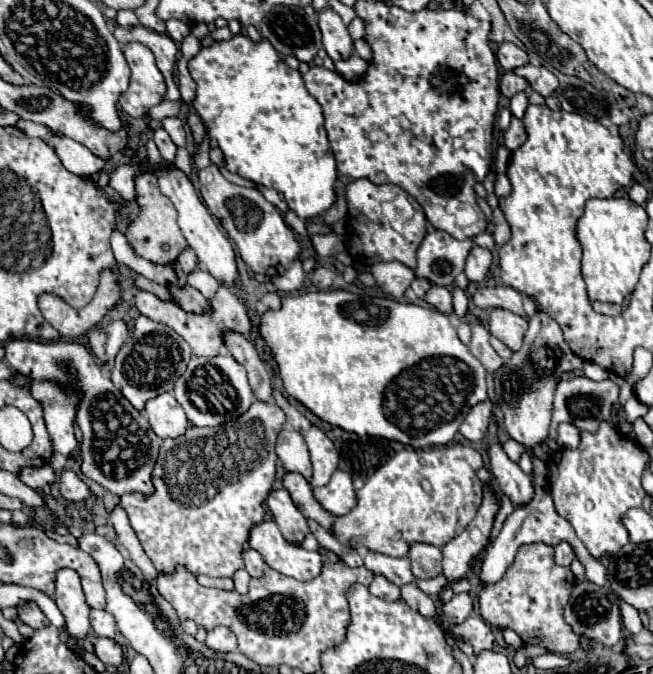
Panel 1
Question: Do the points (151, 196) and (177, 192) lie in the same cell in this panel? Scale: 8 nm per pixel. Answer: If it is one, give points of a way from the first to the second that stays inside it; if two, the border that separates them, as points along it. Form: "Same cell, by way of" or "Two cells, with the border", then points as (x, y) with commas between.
Two cells, with the border (156, 172), (161, 193), (171, 200), (171, 203), (173, 203), (177, 210), (177, 225), (181, 229), (183, 237), (187, 240), (188, 246)

